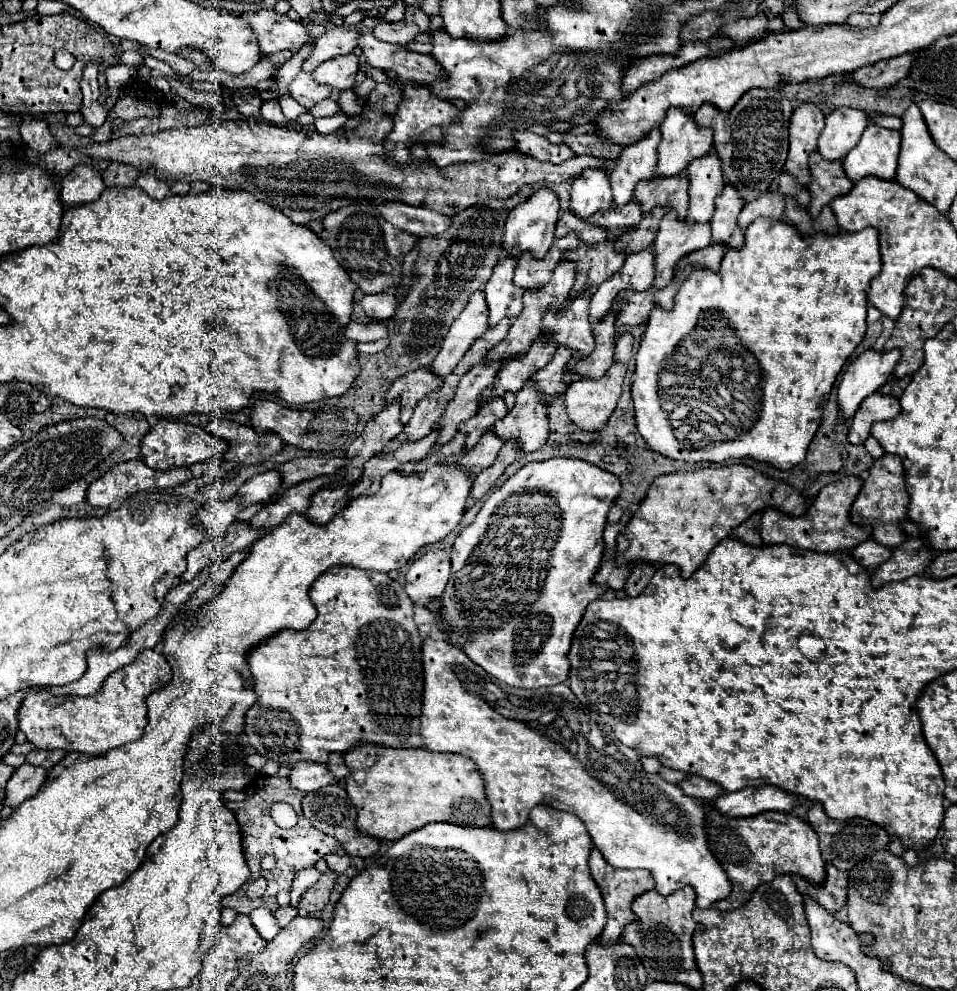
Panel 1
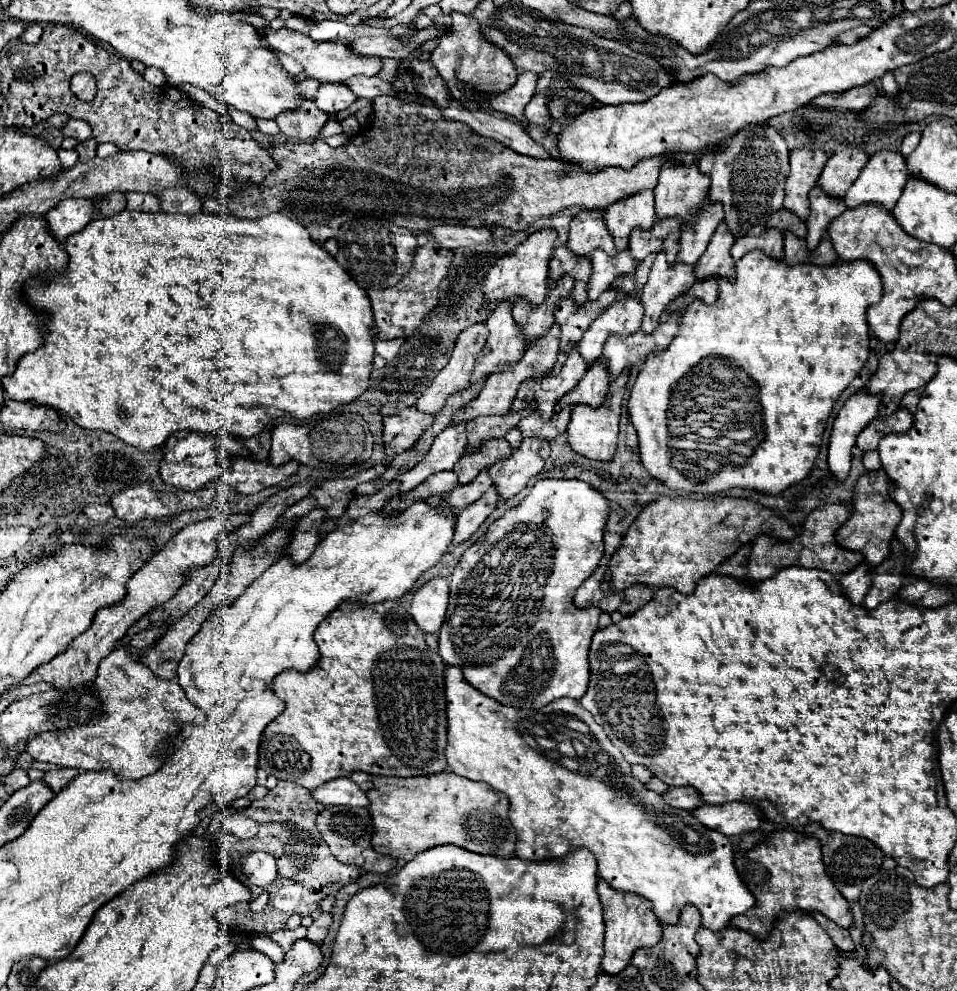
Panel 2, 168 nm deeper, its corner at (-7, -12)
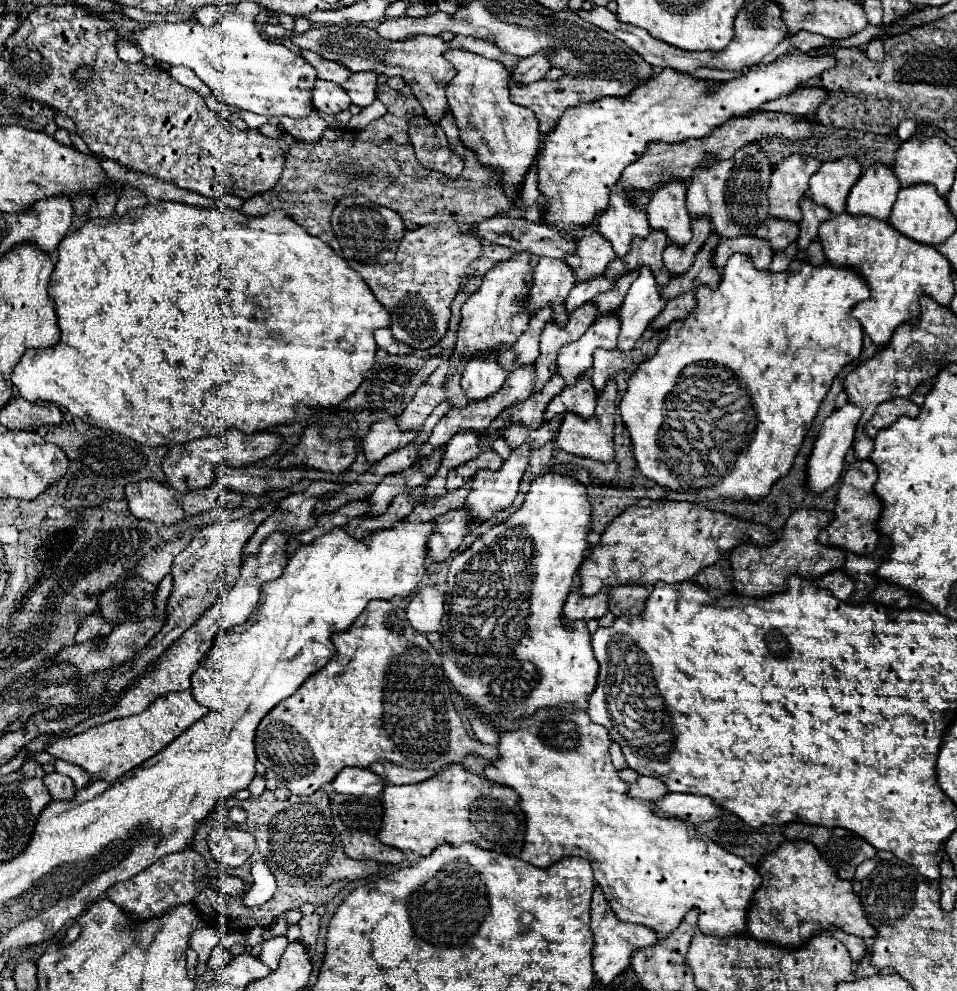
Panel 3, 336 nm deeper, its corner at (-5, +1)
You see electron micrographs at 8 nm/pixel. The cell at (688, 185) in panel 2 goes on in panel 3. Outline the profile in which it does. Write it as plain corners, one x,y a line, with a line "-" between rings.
671,180
653,192
647,216
653,230
663,230
671,244
683,248
691,240
691,220
685,208
685,184

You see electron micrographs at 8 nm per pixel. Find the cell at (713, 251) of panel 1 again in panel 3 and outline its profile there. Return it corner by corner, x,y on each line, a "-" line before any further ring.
685,292
685,296
677,296
673,300
667,302
667,306
663,308
663,312
657,316
657,320
653,322
655,330
667,330
671,322
675,320
685,320
695,308
695,294

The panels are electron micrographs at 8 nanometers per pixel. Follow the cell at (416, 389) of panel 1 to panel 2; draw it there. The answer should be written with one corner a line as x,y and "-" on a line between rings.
407,407
397,415
389,415
383,419
383,441
385,441
385,455
391,461
397,453
403,453
415,445
421,437
423,429
431,425
435,415
421,413
417,407

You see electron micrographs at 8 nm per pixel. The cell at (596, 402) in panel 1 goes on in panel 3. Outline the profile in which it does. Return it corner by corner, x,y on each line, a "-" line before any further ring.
573,414
565,416
555,442
563,452
581,458
591,458
599,462
611,462
615,458
613,424
605,428
603,422
595,416
591,420
581,420

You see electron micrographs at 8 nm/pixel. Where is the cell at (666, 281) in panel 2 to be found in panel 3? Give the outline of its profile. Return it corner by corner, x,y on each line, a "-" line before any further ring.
641,268
637,280
631,284
621,308
617,310
617,316
621,320
617,350
631,350
663,308
665,300
659,296
653,274
649,268

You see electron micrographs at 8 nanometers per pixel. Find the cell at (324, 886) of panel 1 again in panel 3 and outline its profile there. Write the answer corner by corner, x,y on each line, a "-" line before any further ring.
317,914
303,916
303,918
299,920
299,928
301,928
301,932
303,932
303,938
301,938
303,946
305,946
307,950
311,950
311,948
315,946
315,942
317,942
317,934
319,934
319,916
317,916

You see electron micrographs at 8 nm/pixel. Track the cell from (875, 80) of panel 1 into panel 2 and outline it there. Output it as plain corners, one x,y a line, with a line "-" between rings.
867,83
861,87
853,87
847,89
843,93
823,93
819,97
815,97
811,103
825,107
825,109
855,109
855,111
863,111
867,109
867,105
871,105
871,101
881,93
881,87
877,83

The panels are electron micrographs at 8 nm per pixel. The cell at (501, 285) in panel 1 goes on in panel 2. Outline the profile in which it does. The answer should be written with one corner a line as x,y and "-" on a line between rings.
501,301
493,307
493,313
489,313
485,321
489,327
489,337
483,351
477,357
471,383
523,357
525,337
523,329
511,315
511,305
513,305
511,301

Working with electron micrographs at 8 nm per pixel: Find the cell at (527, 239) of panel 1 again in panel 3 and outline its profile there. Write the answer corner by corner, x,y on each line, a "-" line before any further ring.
521,252
507,262
499,262
493,270
485,274
481,288
475,294
471,294
467,302
461,306
461,324
453,356
459,356
461,360
471,360
481,352
497,352
505,344
515,344
521,332
527,330
531,318
525,310
525,300
529,294
527,278
533,272
529,262
531,256
527,252

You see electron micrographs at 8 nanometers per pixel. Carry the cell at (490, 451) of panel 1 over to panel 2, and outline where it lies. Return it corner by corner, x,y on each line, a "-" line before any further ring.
483,469
477,477
475,477
475,481
471,481
471,483
467,483
467,485
457,485
451,493
449,493
449,497
447,497
447,505
451,505
451,507
455,507
455,509
465,509
469,503
473,503
475,499
479,499
489,487
493,485
493,481
491,481
491,475
489,475
489,469

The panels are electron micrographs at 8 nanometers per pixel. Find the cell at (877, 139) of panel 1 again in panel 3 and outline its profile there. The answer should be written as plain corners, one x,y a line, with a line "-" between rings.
875,164
851,188
847,198
847,212
853,216
889,220
897,192
899,184
897,176
891,174
891,168

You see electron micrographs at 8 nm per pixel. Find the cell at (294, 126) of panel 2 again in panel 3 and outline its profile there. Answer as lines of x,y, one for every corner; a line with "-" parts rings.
311,112
311,116
307,116
305,120
293,120
293,118
281,118
281,128
283,132
291,134
297,142
309,142
315,144
321,140
327,124
321,118
319,112

